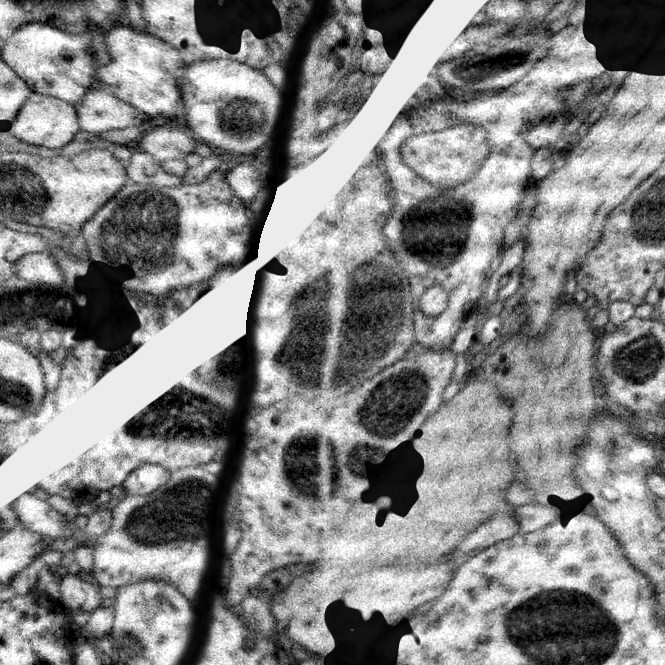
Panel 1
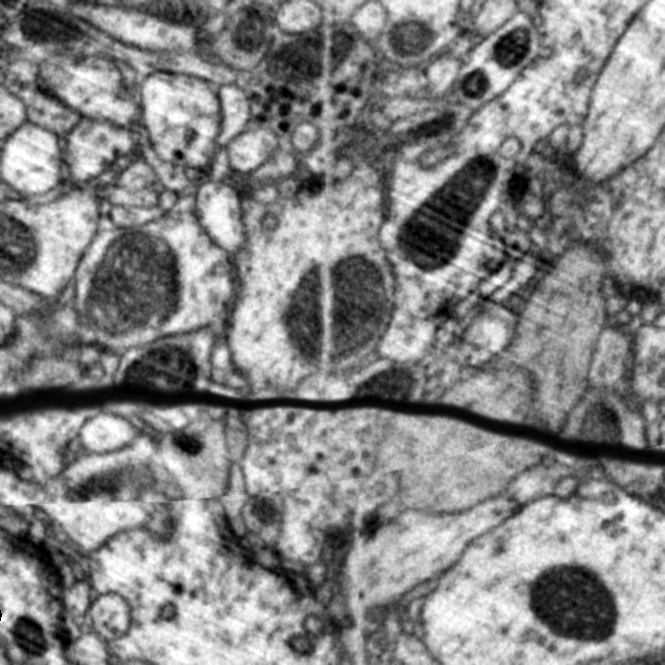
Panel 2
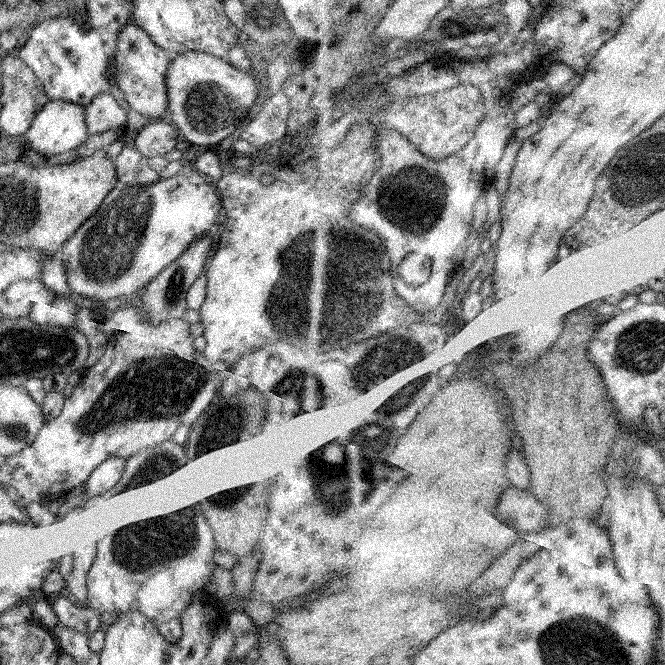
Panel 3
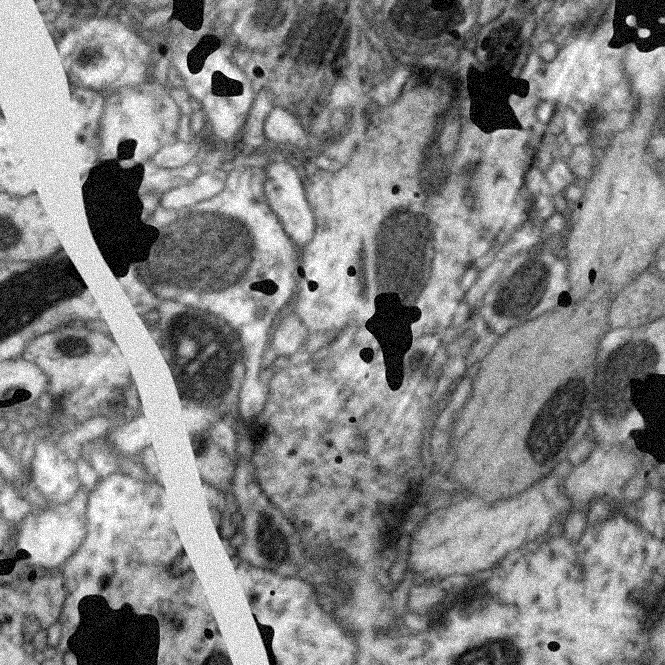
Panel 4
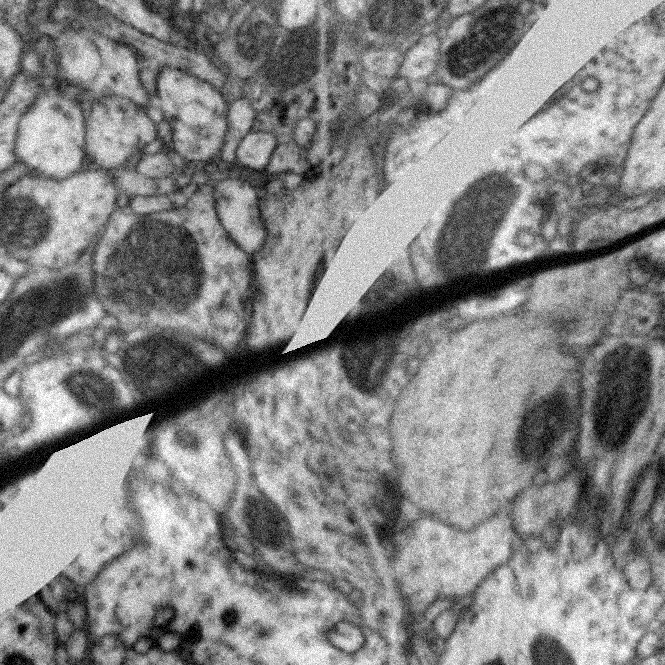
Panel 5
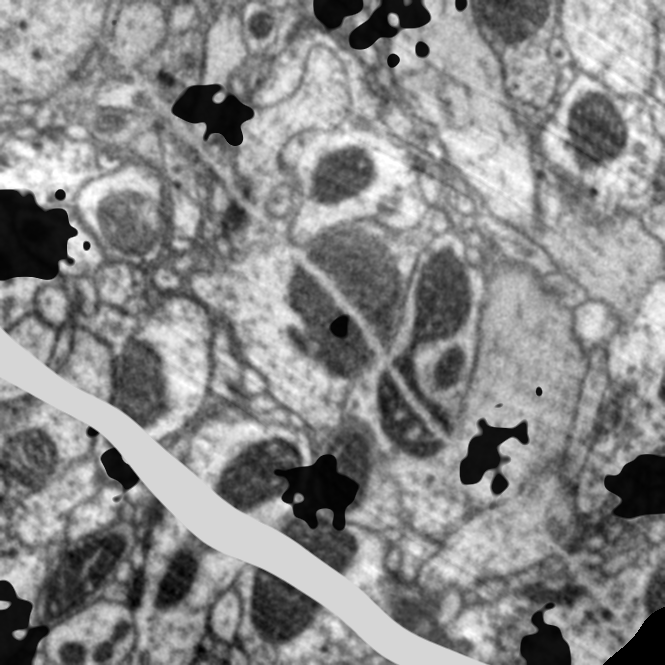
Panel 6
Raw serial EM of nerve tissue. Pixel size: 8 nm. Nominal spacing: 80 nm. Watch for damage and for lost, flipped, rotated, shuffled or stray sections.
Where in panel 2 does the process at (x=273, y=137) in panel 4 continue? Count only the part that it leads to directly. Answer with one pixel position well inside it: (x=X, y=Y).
(x=247, y=150)

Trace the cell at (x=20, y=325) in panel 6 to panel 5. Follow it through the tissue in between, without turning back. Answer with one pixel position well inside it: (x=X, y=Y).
(x=50, y=137)

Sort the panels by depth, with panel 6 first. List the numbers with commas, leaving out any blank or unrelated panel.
6, 3, 1, 2, 5, 4

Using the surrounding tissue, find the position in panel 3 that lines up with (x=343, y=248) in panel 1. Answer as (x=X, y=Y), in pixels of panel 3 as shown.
(x=325, y=208)

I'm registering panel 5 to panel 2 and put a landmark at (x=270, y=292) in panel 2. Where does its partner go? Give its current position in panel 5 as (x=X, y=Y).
(x=283, y=288)

